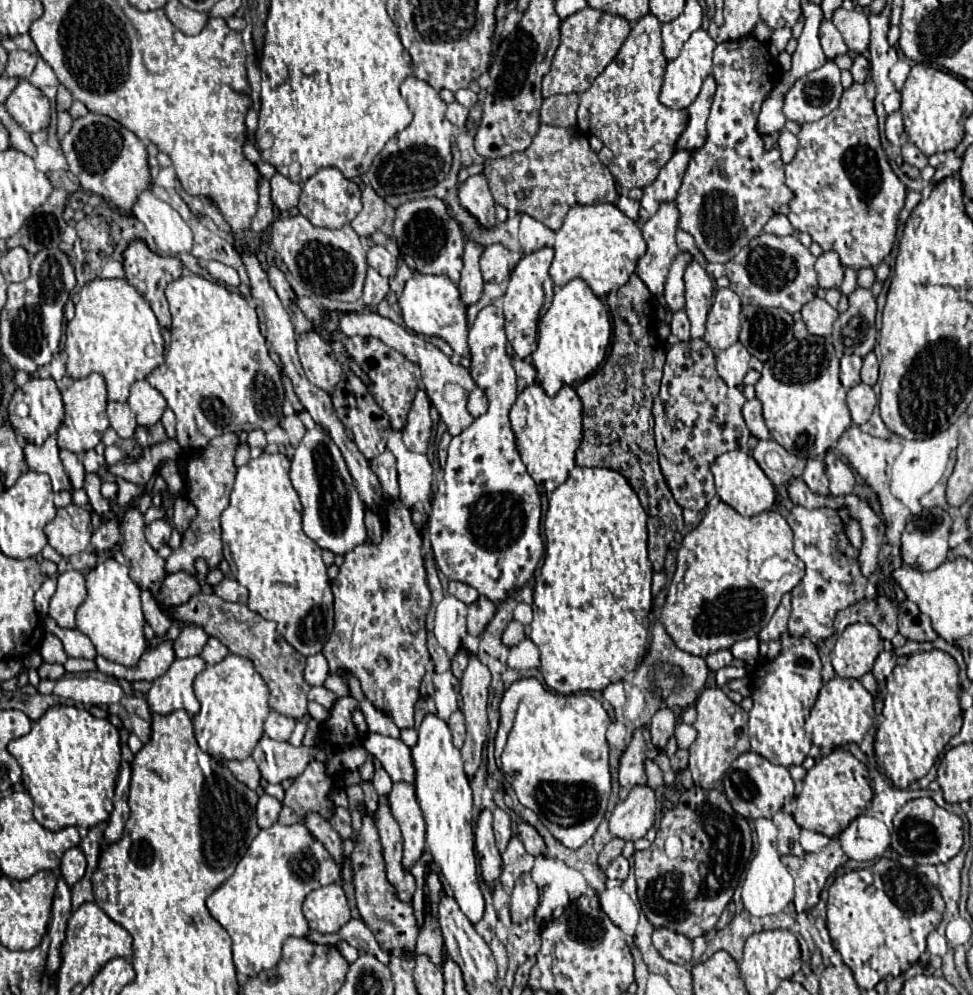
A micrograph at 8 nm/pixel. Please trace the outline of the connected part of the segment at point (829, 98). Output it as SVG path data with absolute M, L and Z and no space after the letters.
M827 61L821 69L797 79L785 95L783 113L799 125L819 121L829 115L841 99L841 69Z

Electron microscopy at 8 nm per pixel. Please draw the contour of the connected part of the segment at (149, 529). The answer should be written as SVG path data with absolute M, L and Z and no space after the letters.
M159 519L159 521L153 521L151 525L145 527L145 539L157 551L157 549L161 549L169 541L171 531L173 531L171 525L165 519Z

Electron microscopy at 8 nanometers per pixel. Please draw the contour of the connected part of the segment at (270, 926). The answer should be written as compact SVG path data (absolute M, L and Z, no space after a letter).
M275 823L269 829L261 829L259 835L249 845L247 853L243 855L243 859L239 861L235 873L207 897L207 909L211 917L217 919L233 939L233 963L237 973L243 977L255 977L261 971L269 971L277 967L285 939L309 935L307 919L303 917L301 911L305 897L311 891L329 885L331 881L339 881L339 877L341 877L341 867L337 867L337 863L321 845L321 841L317 841L303 823L295 823L291 827Z

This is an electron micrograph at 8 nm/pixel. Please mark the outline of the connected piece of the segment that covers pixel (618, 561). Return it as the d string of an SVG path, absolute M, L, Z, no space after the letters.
M575 467L569 473L569 479L559 485L551 497L549 497L549 511L545 515L545 542L546 551L543 559L543 567L541 567L541 577L537 577L535 581L533 593L533 623L531 623L531 641L539 647L541 651L541 675L545 679L545 683L561 693L561 695L569 695L569 693L577 693L577 691L603 691L607 687L607 683L615 683L621 681L627 673L635 671L639 667L639 663L645 659L647 655L647 627L649 627L649 619L647 613L651 611L651 575L653 575L653 567L647 559L647 513L639 503L637 493L631 489L631 485L625 481L625 477L613 469L585 469L585 467Z

